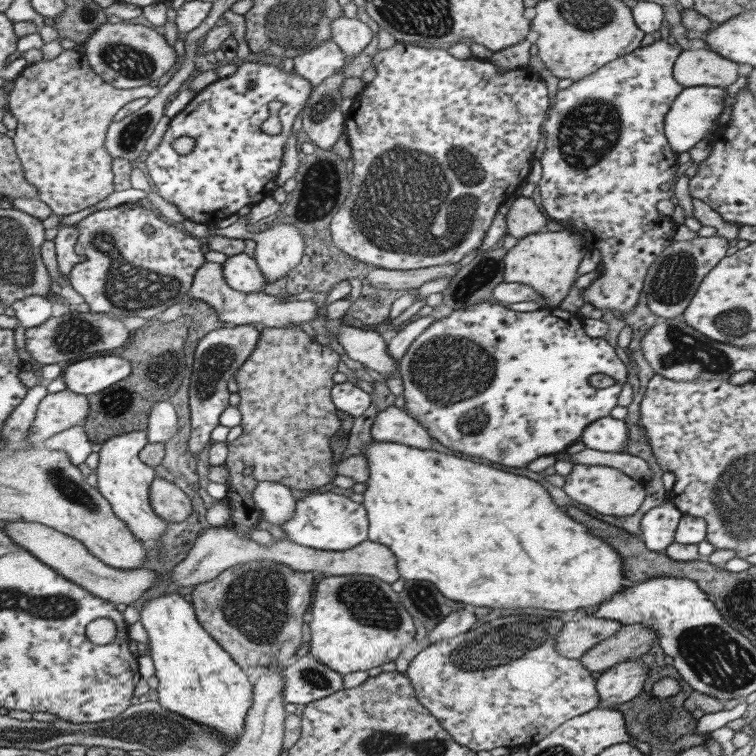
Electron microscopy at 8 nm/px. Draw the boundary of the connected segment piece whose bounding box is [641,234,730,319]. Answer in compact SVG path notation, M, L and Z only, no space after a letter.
M716 234L697 236L691 240L673 240L648 266L641 289L645 294L646 307L662 319L682 314L702 278L725 256L729 244L727 239Z

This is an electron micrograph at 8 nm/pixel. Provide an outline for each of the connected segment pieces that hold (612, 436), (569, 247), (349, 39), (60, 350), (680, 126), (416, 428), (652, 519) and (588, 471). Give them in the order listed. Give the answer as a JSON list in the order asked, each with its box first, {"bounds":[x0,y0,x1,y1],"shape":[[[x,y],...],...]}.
[{"bounds":[579,415,627,453],"shape":[[[608,415],[591,422],[583,429],[579,439],[587,448],[620,453],[627,444],[627,428],[623,421]]]},{"bounds":[503,229,587,307],"shape":[[[562,229],[556,232],[536,232],[517,239],[516,244],[503,255],[503,282],[518,282],[530,286],[540,294],[548,307],[557,307],[567,296],[574,280],[579,261],[587,252],[581,236]]]},{"bounds":[330,17,371,57],"shape":[[[341,17],[333,19],[330,25],[330,39],[339,47],[345,57],[357,56],[371,40],[371,31],[356,18]]]},{"bounds":[23,311,129,366],"shape":[[[69,311],[61,316],[49,316],[37,326],[26,328],[23,336],[24,350],[27,351],[32,362],[43,366],[59,362],[70,362],[70,364],[80,362],[81,359],[94,358],[95,352],[106,354],[127,342],[129,330],[120,319],[112,315]]]},{"bounds":[664,86,725,153],"shape":[[[716,86],[682,87],[682,91],[671,101],[664,116],[664,135],[669,146],[676,153],[685,152],[696,142],[707,138],[716,128],[713,121],[725,108],[725,90]]]},{"bounds":[370,406,431,450],"shape":[[[394,406],[379,411],[370,428],[371,439],[376,442],[403,443],[411,448],[427,450],[431,438],[417,421]]]},{"bounds":[640,502,681,552],"shape":[[[671,502],[662,503],[647,510],[640,520],[640,537],[653,552],[664,552],[673,540],[681,513]]]},{"bounds":[561,463,645,517],"shape":[[[570,463],[571,472],[564,476],[565,481],[561,490],[571,500],[577,500],[579,504],[593,508],[599,514],[623,517],[631,516],[643,502],[645,489],[641,482],[623,479],[621,473],[614,468]]]}]

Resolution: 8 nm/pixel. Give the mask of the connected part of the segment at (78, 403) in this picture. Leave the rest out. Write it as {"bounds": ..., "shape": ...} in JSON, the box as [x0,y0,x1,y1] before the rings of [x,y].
{"bounds":[29,389,89,446],"shape":[[[64,389],[56,394],[45,394],[39,401],[29,433],[30,444],[42,446],[45,439],[67,428],[84,423],[89,413],[88,397]]]}

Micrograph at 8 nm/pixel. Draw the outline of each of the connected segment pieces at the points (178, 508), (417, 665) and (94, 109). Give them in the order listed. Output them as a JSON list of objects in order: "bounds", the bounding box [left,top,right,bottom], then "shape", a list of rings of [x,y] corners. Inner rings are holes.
[{"bounds":[149,477,191,524],"shape":[[[154,477],[149,485],[152,513],[167,524],[178,523],[191,514],[191,502],[172,482]]]},{"bounds":[404,614,598,753],"shape":[[[517,614],[517,616],[505,616],[505,618],[481,618],[481,626],[465,633],[446,638],[435,643],[427,643],[410,661],[404,672],[410,680],[411,686],[415,691],[417,700],[435,718],[436,721],[449,733],[449,736],[461,746],[466,746],[474,753],[479,750],[493,750],[499,746],[508,748],[518,748],[523,745],[532,745],[547,736],[556,726],[569,718],[576,717],[588,710],[594,709],[598,703],[598,694],[595,690],[595,681],[590,672],[583,668],[577,659],[570,659],[557,654],[553,648],[554,638],[561,630],[561,625],[566,618],[537,618],[537,614]]]},{"bounds":[8,50,159,217],"shape":[[[62,50],[53,60],[31,63],[14,78],[8,97],[8,111],[16,118],[12,144],[17,160],[21,163],[24,179],[35,186],[38,199],[44,202],[53,214],[63,217],[83,208],[93,206],[113,192],[111,162],[103,146],[105,133],[113,115],[128,102],[137,98],[153,98],[159,89],[149,85],[117,89],[107,84],[93,72],[82,51]]]}]

